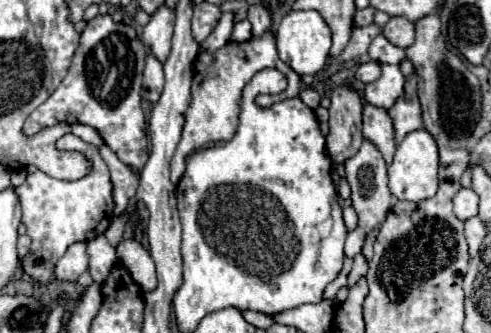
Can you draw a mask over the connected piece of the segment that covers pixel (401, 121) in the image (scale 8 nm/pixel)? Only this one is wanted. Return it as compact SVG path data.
M406 58L400 62L400 70L406 76L406 86L404 94L396 100L396 104L388 110L388 114L394 120L394 132L396 132L396 144L402 142L402 138L412 132L422 128L422 110L420 102L416 96L416 70L412 68L412 62Z

